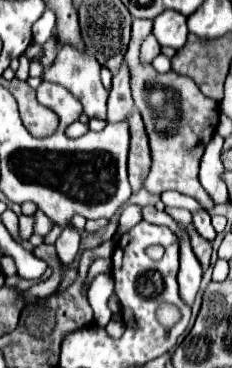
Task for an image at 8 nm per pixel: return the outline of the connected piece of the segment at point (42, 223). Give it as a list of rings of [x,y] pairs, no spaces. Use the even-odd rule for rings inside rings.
[[[40,210],[34,214],[34,218],[36,218],[34,232],[36,232],[36,234],[42,234],[42,236],[46,236],[46,234],[52,230],[54,222],[52,222],[48,216],[44,216],[44,212],[40,212]]]

